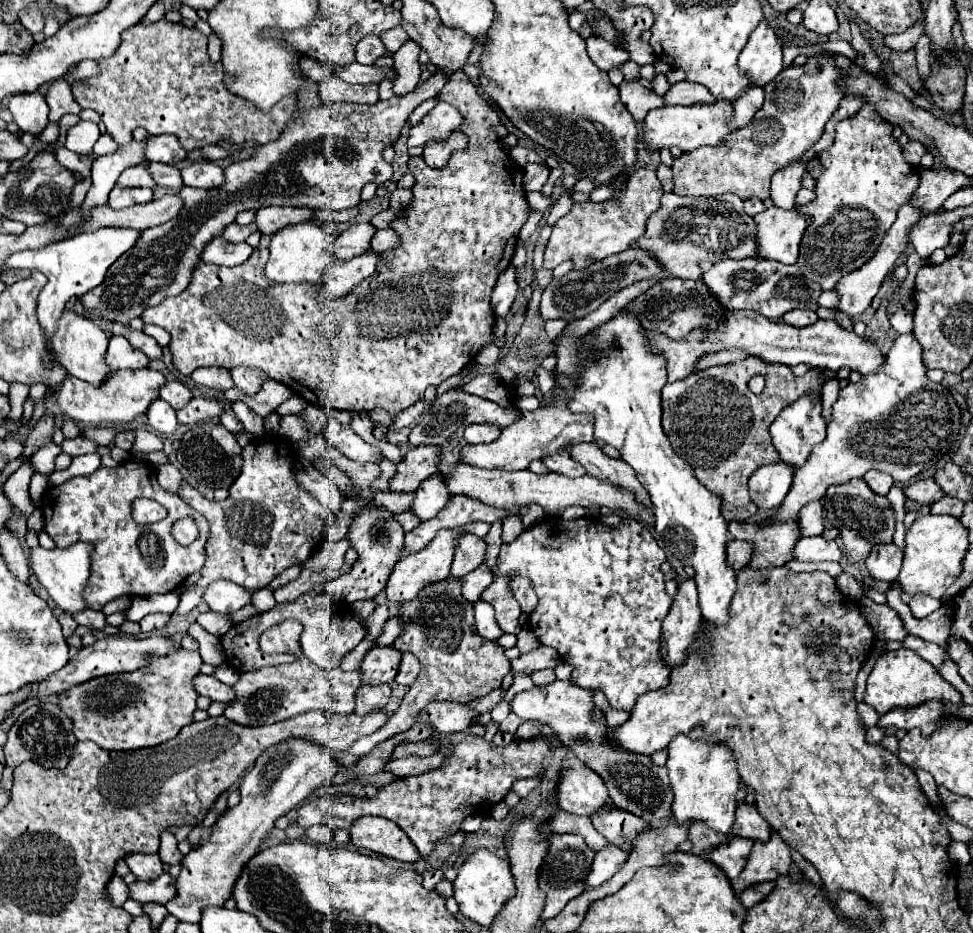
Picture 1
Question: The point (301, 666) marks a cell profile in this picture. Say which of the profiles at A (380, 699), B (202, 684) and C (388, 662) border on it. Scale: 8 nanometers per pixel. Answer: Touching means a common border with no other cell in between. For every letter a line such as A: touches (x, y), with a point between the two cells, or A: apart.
A: touches (355, 696)
B: touches (235, 695)
C: touches (361, 675)

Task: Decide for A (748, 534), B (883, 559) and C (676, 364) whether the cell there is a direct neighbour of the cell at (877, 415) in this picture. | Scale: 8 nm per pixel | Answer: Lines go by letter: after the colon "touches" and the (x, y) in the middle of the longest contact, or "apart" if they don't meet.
A: touches (787, 519)
B: apart
C: touches (878, 369)

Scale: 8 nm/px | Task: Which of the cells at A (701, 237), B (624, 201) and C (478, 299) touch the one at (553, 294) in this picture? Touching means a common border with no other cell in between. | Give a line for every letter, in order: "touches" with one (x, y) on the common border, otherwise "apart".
A: touches (653, 259)
B: touches (601, 259)
C: apart

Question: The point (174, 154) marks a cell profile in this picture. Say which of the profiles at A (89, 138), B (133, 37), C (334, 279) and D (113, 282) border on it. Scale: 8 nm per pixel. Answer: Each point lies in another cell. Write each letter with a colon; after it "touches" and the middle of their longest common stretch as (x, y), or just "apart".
A: apart
B: touches (174, 136)
C: apart
D: apart

